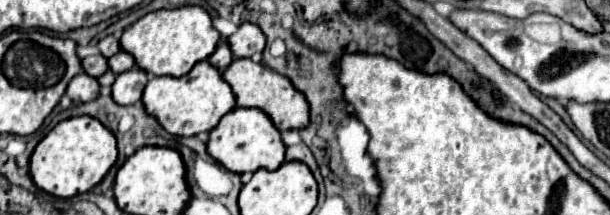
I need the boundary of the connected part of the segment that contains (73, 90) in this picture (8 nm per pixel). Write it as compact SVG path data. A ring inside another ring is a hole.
M78 73L78 75L70 81L66 95L68 95L74 103L88 103L88 101L94 101L94 99L100 95L98 79L90 77L88 73Z

